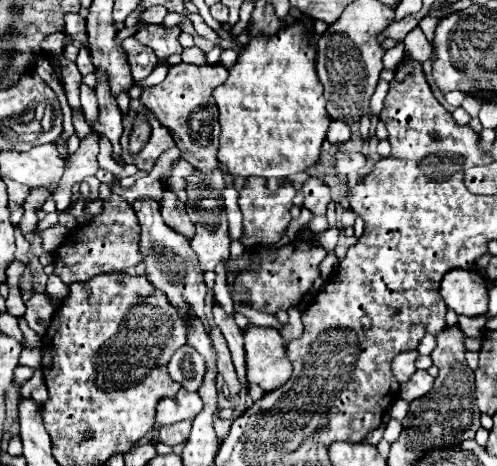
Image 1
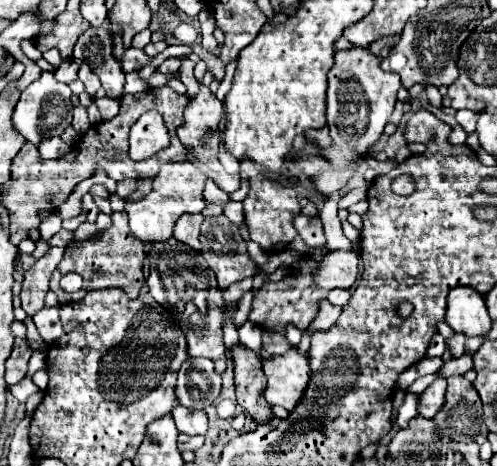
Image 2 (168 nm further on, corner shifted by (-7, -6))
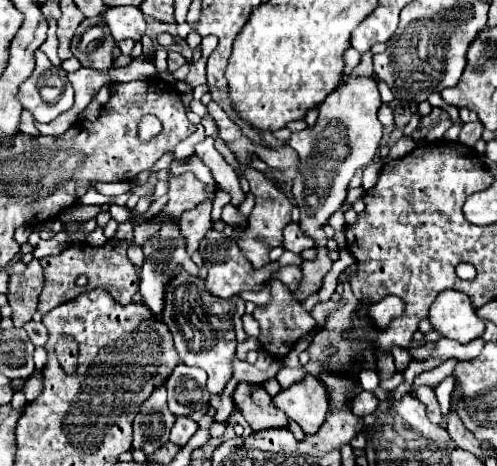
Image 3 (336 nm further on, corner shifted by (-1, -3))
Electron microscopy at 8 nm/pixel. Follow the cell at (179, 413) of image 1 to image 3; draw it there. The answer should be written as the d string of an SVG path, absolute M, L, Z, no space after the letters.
M177 417L177 423L173 425L173 431L171 431L171 441L179 447L185 447L195 431L197 431L195 421L191 421L187 417Z

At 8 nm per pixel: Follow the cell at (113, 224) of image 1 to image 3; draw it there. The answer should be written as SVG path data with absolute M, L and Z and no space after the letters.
M121 223L119 231L123 233L123 243L121 241L109 241L109 245L105 247L91 247L87 243L73 243L71 247L67 247L63 253L59 255L51 255L51 257L43 257L41 265L45 269L45 289L39 297L39 313L45 315L51 309L55 309L57 305L75 299L81 289L75 285L75 279L79 275L87 275L89 277L89 287L87 289L95 289L95 287L103 287L103 289L113 289L117 293L119 299L115 299L121 305L129 305L131 297L137 293L137 283L139 283L139 275L137 269L133 267L133 263L127 259L127 245L133 241L133 225L131 223Z

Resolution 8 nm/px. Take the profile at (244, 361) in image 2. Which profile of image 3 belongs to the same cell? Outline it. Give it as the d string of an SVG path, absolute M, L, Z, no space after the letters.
M239 383L235 389L235 403L241 409L241 415L247 419L253 431L281 429L289 425L289 417L277 409L265 389L259 389L251 383Z

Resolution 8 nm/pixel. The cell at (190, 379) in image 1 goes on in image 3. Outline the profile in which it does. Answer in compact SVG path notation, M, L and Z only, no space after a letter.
M177 365L173 375L167 379L169 387L169 409L173 415L189 415L201 407L207 405L209 401L209 391L207 391L207 373L197 369L197 367L187 367L187 365Z

